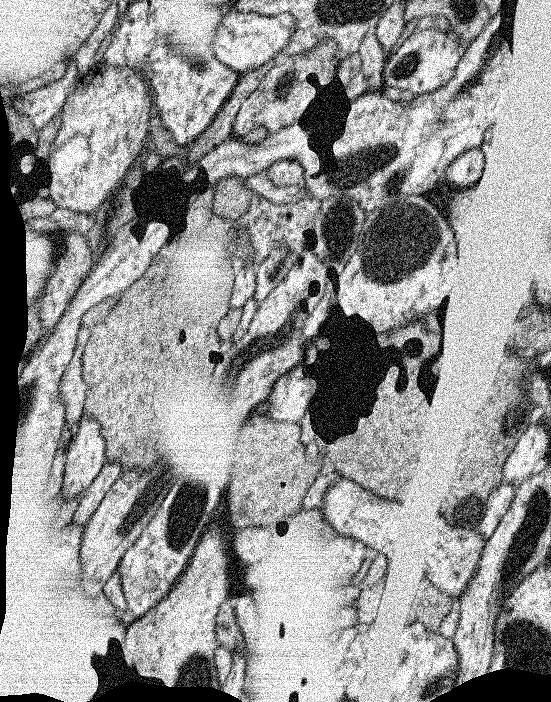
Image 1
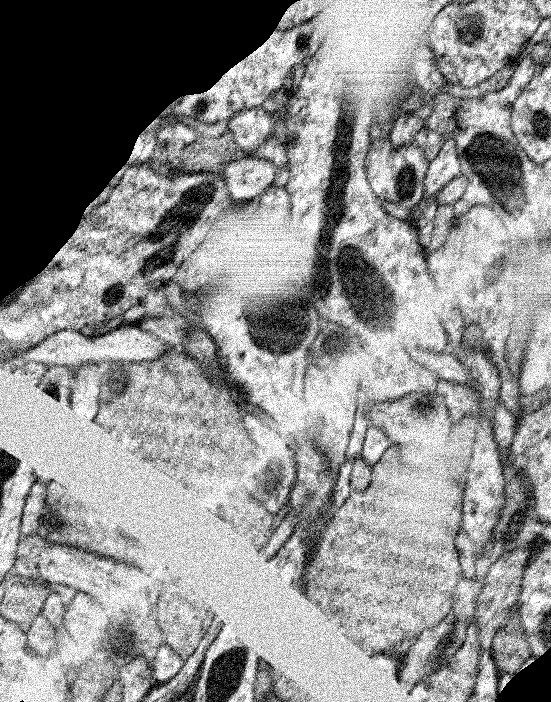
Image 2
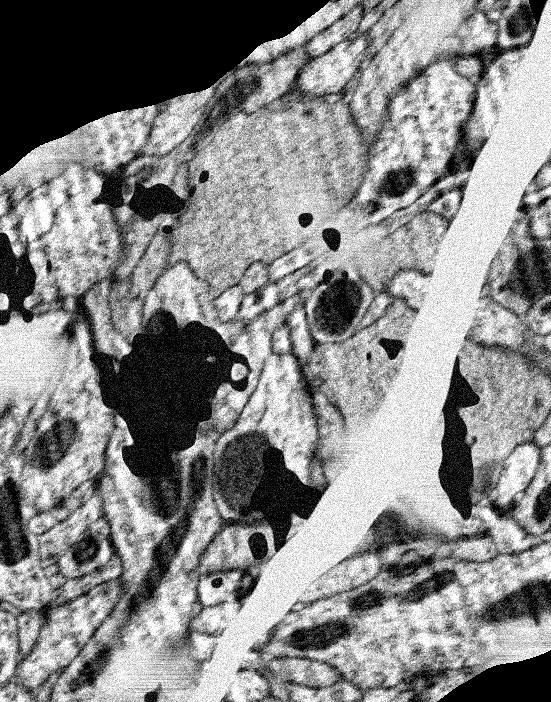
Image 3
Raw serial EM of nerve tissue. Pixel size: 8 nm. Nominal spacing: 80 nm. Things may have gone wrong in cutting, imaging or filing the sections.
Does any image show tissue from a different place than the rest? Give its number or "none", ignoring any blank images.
none

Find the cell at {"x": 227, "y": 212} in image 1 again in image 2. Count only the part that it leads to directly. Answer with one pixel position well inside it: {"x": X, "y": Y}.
{"x": 459, "y": 400}

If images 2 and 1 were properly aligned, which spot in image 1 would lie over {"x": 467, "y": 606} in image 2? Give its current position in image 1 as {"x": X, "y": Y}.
{"x": 76, "y": 343}

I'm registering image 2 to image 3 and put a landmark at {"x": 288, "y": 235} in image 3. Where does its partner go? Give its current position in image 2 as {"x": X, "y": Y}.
{"x": 341, "y": 529}

